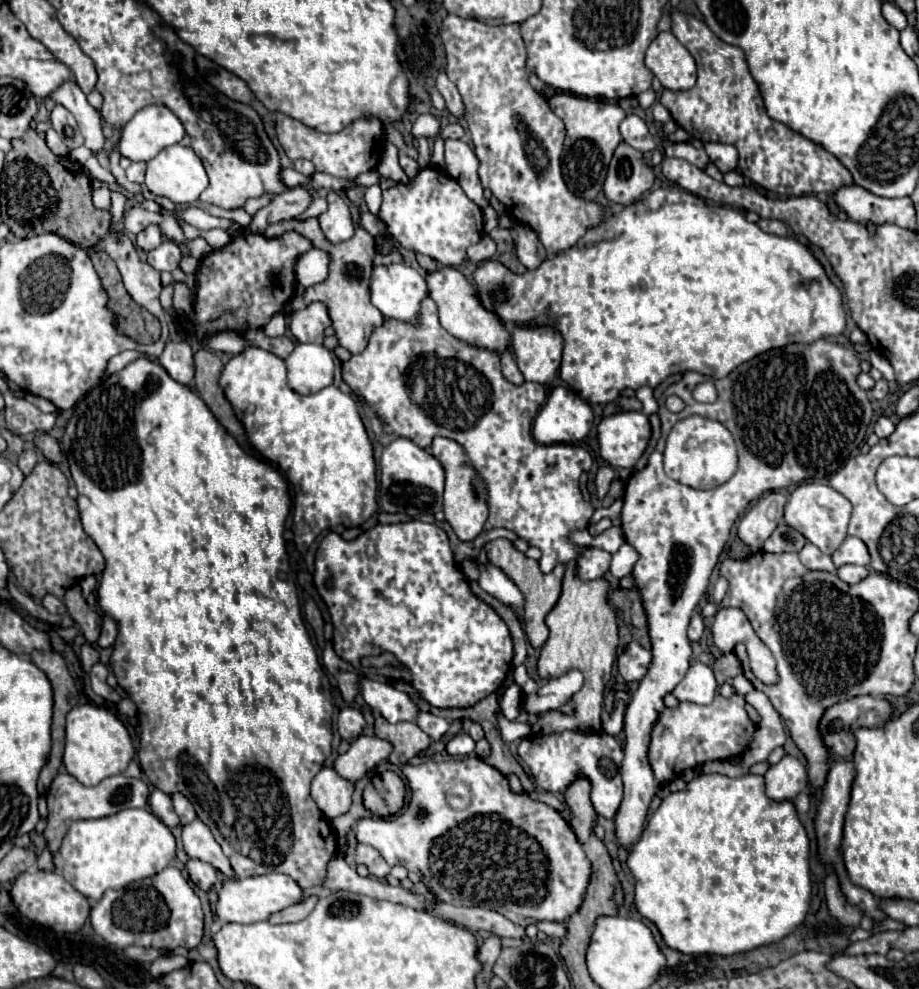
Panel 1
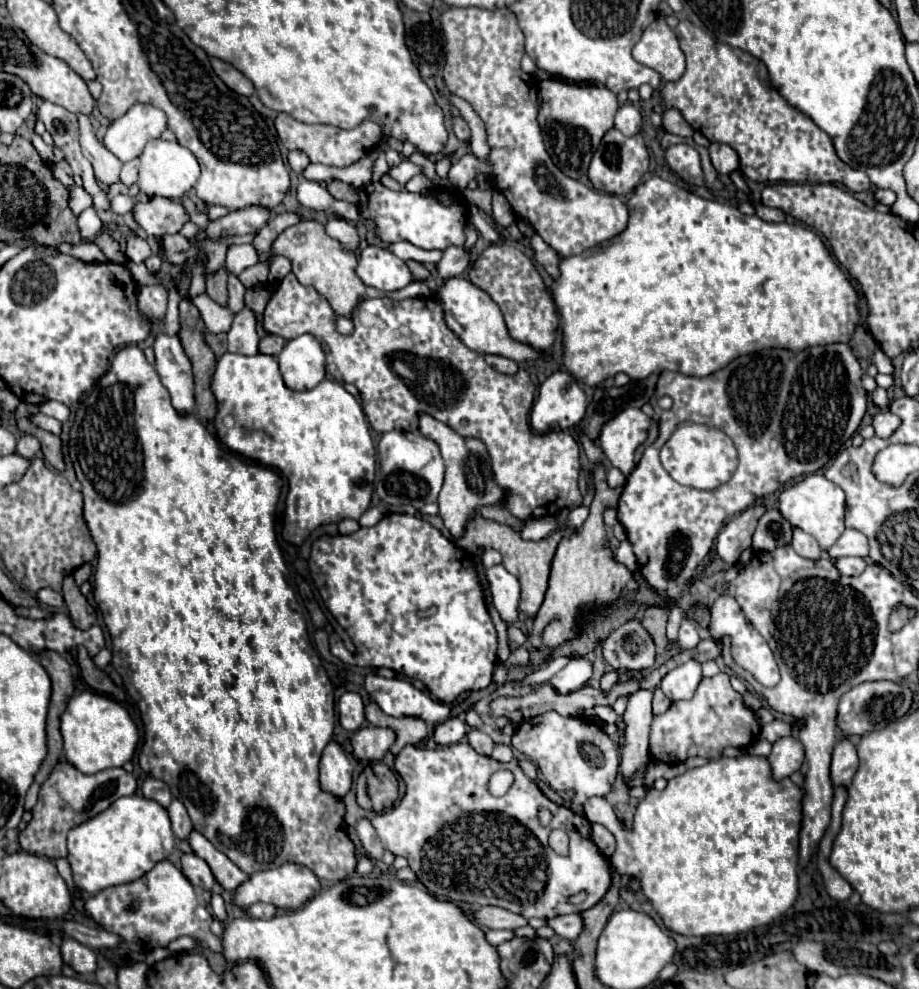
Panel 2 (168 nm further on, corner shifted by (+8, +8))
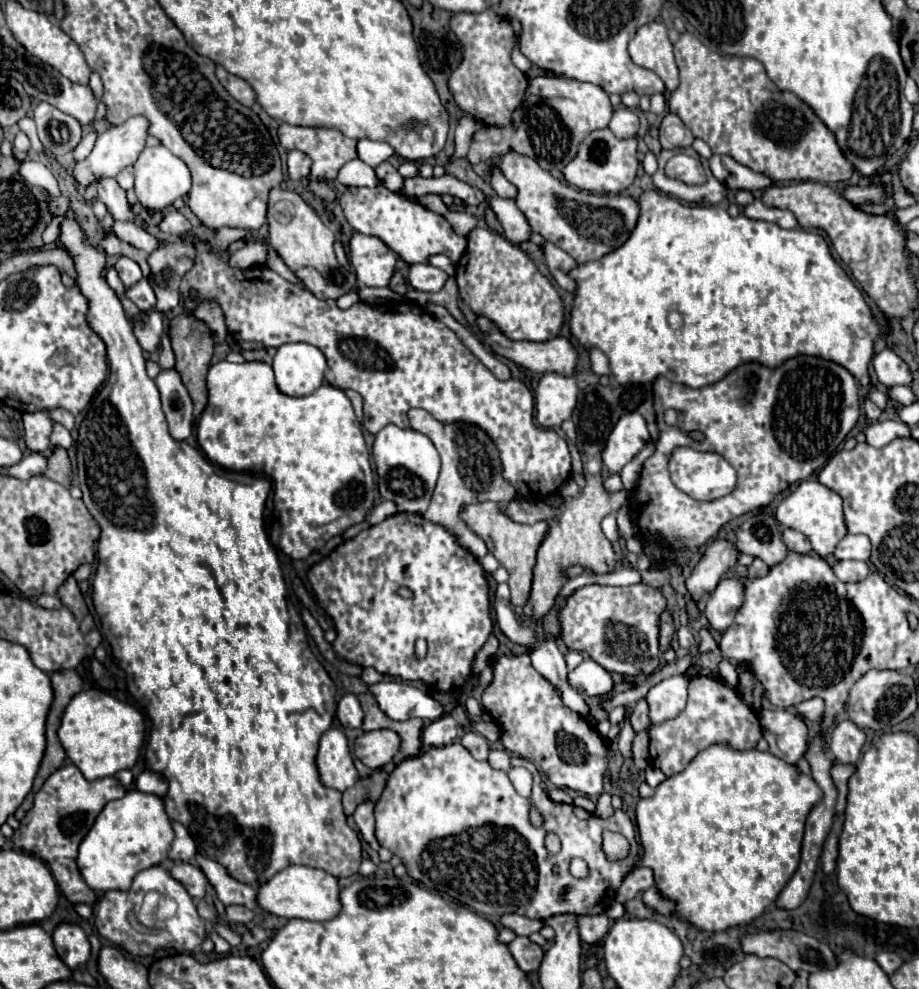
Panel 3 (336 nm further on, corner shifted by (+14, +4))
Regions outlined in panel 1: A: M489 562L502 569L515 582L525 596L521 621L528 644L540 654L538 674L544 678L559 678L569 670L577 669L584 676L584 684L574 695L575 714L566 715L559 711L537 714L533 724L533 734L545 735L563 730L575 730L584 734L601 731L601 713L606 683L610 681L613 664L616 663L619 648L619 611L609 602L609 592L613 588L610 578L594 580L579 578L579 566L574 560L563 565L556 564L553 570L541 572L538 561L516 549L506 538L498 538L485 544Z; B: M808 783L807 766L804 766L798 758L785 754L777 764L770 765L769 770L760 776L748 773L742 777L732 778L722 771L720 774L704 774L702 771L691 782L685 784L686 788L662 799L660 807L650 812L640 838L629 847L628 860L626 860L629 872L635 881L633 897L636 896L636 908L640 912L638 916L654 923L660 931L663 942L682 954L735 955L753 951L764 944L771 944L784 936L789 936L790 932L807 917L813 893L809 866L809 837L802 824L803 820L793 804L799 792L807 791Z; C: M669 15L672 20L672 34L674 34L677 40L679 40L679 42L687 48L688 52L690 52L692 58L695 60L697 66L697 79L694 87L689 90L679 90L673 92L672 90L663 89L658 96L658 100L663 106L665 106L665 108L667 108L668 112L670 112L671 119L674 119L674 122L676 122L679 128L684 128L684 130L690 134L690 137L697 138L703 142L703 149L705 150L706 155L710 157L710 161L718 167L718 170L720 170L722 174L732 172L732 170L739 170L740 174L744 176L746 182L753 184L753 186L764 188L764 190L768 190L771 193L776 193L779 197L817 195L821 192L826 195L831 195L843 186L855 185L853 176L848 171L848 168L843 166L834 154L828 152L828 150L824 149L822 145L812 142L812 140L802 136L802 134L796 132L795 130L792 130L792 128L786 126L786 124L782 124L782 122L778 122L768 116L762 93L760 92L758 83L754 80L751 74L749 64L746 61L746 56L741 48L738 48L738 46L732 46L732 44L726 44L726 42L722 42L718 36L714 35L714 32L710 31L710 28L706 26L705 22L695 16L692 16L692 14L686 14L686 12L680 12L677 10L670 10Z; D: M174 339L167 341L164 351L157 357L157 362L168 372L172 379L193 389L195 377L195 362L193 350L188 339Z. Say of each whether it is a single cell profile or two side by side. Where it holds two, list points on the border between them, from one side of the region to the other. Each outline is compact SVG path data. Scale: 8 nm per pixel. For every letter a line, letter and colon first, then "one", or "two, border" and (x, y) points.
A: two, border (565, 565), (560, 593), (555, 604), (544, 618), (548, 628), (548, 635), (537, 650)
B: two, border (764, 775), (764, 791), (769, 797), (775, 801), (792, 801)
C: two, border (703, 143), (705, 141), (730, 143), (738, 154), (737, 169)
D: one

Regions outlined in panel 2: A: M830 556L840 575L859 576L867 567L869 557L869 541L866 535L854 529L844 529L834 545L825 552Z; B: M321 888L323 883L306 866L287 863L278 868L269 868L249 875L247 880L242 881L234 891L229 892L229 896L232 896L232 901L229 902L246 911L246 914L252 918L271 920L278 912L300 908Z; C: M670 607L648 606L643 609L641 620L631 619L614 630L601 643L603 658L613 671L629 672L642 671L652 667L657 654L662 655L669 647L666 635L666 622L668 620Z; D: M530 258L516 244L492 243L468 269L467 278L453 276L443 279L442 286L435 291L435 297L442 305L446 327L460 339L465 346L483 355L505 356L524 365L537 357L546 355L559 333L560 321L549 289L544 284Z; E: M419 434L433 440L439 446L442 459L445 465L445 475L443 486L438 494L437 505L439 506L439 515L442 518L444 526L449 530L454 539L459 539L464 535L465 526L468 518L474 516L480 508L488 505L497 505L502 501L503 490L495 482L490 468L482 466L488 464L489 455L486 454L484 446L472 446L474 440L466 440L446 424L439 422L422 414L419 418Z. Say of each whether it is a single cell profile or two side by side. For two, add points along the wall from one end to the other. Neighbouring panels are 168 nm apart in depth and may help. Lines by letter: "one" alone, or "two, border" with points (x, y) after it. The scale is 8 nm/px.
A: two, border (867, 560), (858, 556), (842, 556), (831, 562)
B: two, border (247, 911), (258, 901), (271, 903), (279, 911)
C: two, border (640, 620), (641, 626), (650, 636), (657, 653)
D: two, border (467, 278), (497, 305), (508, 333), (517, 341), (533, 347), (542, 354)
E: one

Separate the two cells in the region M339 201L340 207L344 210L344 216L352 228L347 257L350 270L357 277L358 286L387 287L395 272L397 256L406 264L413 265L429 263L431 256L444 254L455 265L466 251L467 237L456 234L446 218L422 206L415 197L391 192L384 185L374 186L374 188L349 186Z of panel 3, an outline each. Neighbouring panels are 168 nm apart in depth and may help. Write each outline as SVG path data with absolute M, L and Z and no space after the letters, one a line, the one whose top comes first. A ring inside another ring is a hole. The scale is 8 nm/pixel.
M384 185L374 186L374 188L349 186L339 201L340 207L344 210L344 216L346 216L346 220L353 231L380 238L406 264L429 263L431 256L444 254L455 265L466 251L467 237L456 234L446 218L441 217L427 207L425 208L424 205L422 206L415 197L409 197L404 193L391 192Z
M351 230L347 257L358 286L388 286L396 266L397 254L383 240Z

